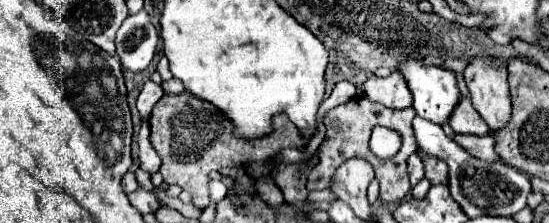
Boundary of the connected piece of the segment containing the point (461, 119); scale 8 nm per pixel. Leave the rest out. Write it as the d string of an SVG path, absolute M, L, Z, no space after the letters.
M458 74L458 84L462 90L462 98L460 104L456 106L456 110L450 116L450 126L454 128L456 134L472 134L472 136L488 136L490 128L488 124L484 124L484 120L480 120L480 114L472 108L470 100L468 100L468 90L466 84L462 80L462 76Z

